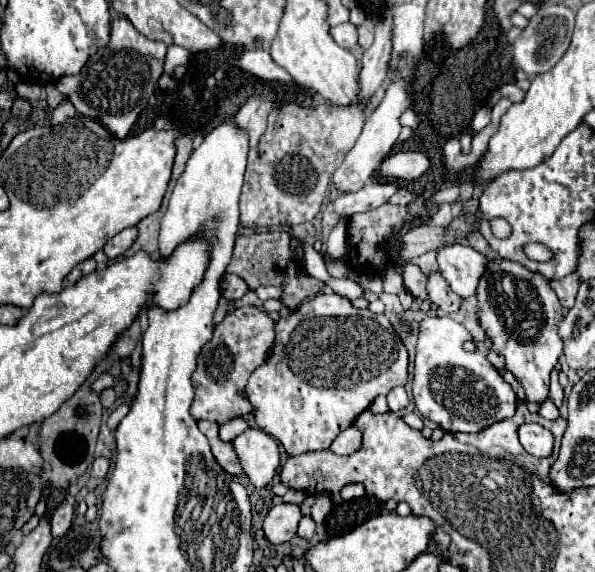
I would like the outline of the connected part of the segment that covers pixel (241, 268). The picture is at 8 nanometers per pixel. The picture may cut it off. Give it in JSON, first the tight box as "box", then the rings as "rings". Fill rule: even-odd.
{"box":[227,230,323,310],"rings":[[[267,230],[267,232],[255,232],[251,236],[239,236],[227,272],[241,276],[251,290],[255,290],[261,284],[283,286],[281,304],[291,310],[297,310],[305,298],[319,294],[323,288],[323,282],[301,274],[301,266],[295,262],[289,250],[289,234],[283,230]]]}

